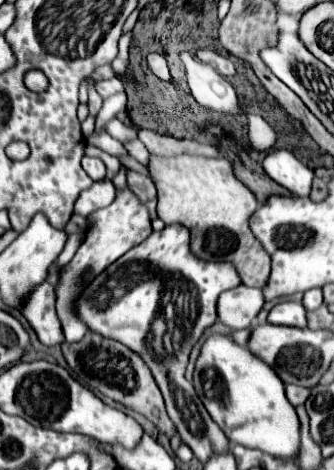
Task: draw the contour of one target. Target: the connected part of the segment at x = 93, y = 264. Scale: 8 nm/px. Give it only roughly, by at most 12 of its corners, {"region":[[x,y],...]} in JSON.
{"region":[[130,187],[86,217],[72,261],[52,265],[68,343],[88,331],[76,303],[108,265],[152,233]]}

